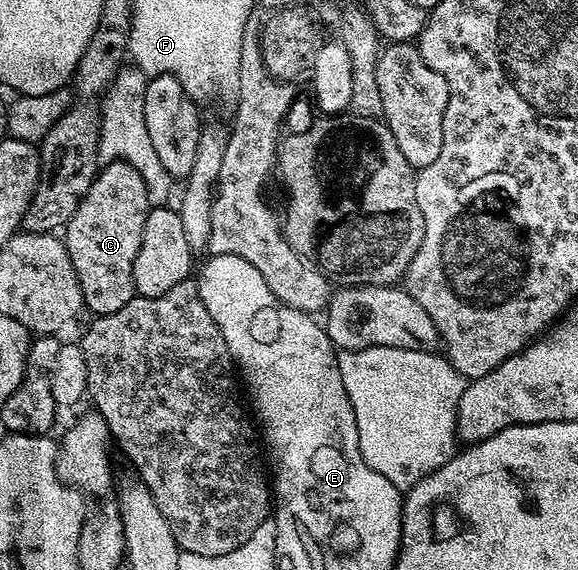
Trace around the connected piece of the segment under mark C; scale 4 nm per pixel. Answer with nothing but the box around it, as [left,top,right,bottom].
[65,160,150,317]

